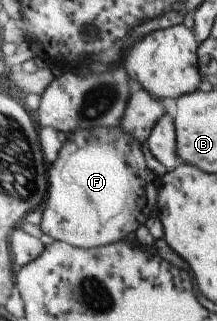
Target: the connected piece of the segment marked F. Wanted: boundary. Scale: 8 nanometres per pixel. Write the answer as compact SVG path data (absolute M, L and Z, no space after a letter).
M121 127L69 132L59 155L50 171L50 197L44 219L40 222L42 232L54 240L62 240L81 248L102 247L126 239L150 217L159 217L161 178L148 167L142 144Z

